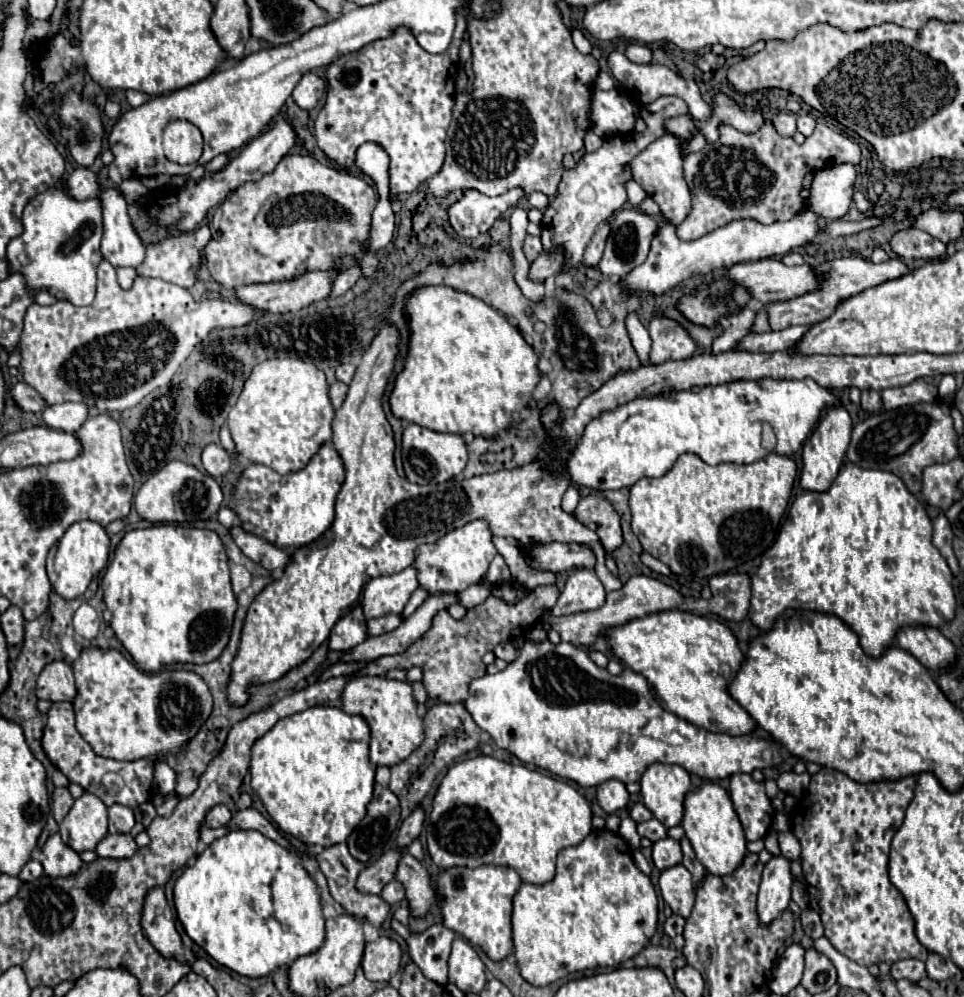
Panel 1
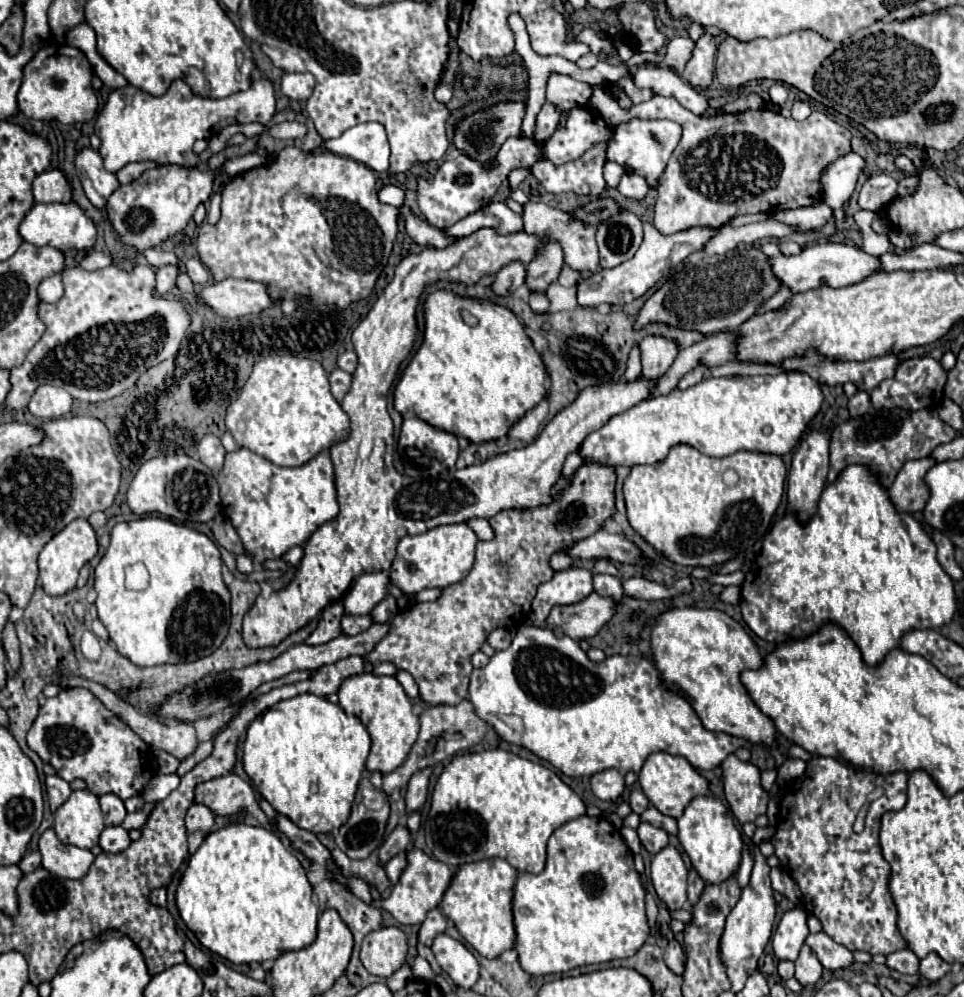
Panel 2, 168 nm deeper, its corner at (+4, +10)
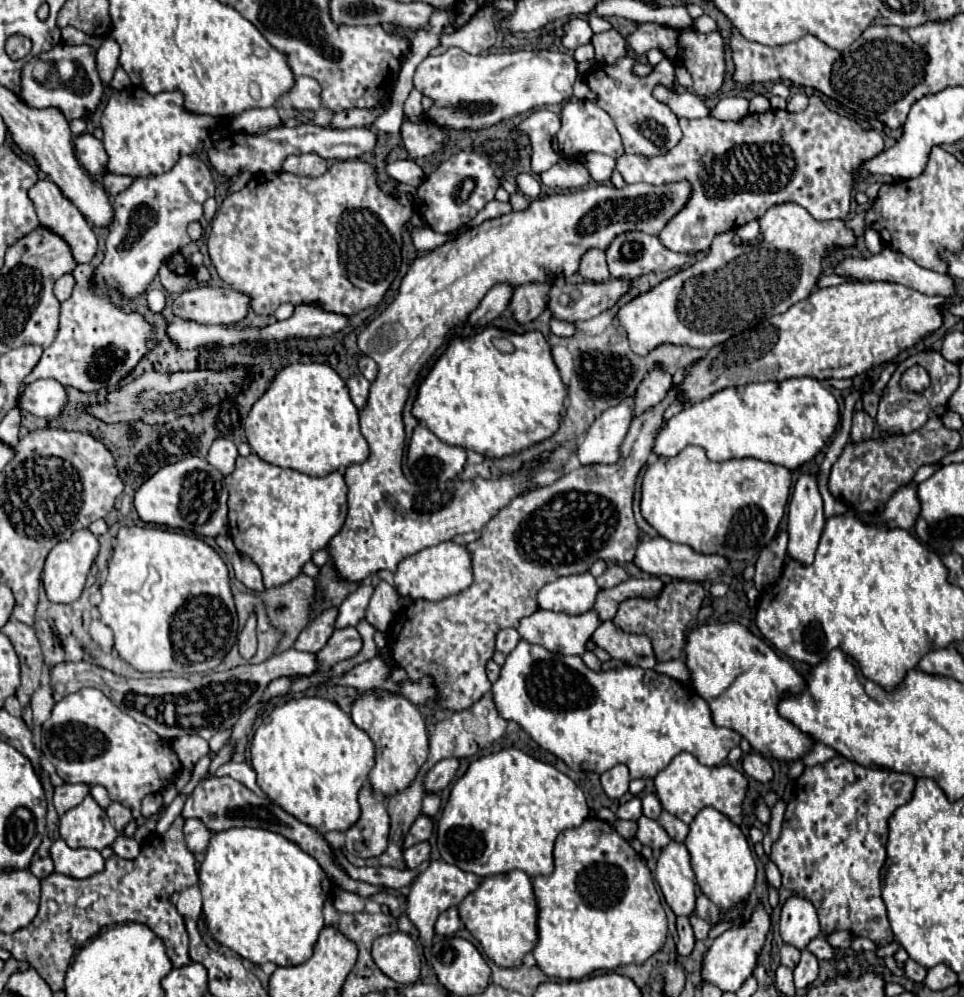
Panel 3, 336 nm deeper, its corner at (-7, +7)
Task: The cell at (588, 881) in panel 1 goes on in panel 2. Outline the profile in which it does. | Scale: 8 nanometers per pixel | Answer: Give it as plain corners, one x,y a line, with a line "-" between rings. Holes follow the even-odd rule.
582,815
558,827
548,839
546,869
538,875
520,873
514,885
514,927
518,961
526,973
548,975
566,973
574,967
632,957
648,939
650,927
644,909
644,887
634,869
634,855
624,843
620,831
604,817

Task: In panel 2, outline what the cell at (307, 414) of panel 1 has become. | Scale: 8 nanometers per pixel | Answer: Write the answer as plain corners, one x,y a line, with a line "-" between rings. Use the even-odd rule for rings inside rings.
272,353
263,356
242,387
236,401
232,401
226,409
226,429
234,435
236,443
244,449
254,451
256,455
272,461
280,467
300,467
310,461
322,449
328,449
332,443
348,437
350,419
338,405
338,401
330,393
328,375
318,361
292,355
292,353

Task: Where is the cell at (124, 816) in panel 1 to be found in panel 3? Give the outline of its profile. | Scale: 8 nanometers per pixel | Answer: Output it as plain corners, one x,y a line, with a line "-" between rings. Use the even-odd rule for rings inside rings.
111,802
111,806
107,808
107,816
109,816
109,820
111,820
111,824
113,824
113,828
115,828
117,832
123,832
123,828
133,820
131,810
125,808
125,806
119,804
119,802

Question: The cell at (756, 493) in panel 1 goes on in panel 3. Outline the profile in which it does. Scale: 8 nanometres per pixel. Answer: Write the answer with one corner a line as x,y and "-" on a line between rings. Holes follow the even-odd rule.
687,446
673,458
659,458
643,478
641,514
667,540
687,544
697,552
723,554
729,560
753,560
775,538
791,490
791,472
755,458
711,462
699,446

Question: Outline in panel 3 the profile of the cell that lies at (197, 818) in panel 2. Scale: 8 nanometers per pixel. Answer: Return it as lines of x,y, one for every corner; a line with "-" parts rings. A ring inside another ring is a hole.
189,818
189,820
185,820
183,834
185,834
185,844
187,844
187,848
189,848
193,854
197,854
197,852
205,852
205,850
207,850
211,832
203,826
201,820
197,820
197,818

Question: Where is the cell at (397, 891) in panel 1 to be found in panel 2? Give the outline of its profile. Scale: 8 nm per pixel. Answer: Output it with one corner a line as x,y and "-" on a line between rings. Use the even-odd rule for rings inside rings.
398,853
394,859
390,859
390,861
384,865
386,875
388,875
388,879
390,879
392,885
398,883
398,877
400,877
400,873
402,873
404,867
406,867
406,853

